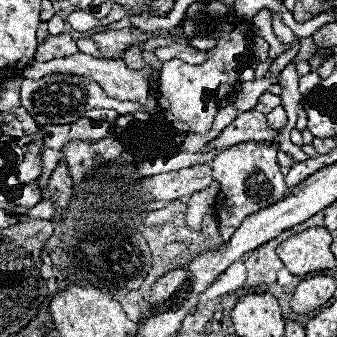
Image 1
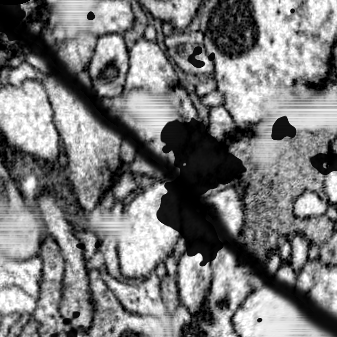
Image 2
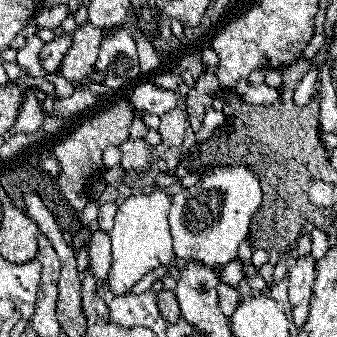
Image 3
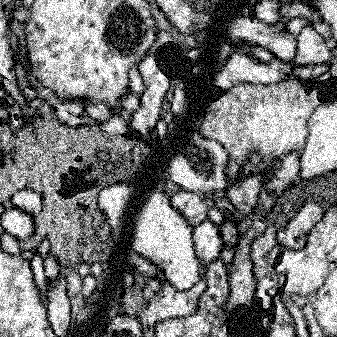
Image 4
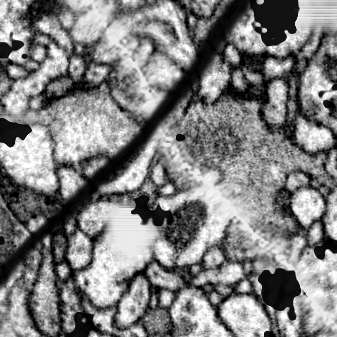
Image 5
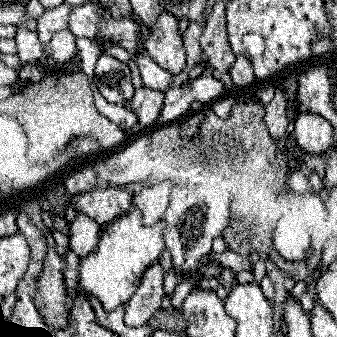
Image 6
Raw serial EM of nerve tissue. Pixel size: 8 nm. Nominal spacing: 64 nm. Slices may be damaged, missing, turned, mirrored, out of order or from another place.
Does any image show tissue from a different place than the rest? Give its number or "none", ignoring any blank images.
1

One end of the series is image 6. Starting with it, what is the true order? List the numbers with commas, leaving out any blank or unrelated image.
6, 5, 4, 3, 2

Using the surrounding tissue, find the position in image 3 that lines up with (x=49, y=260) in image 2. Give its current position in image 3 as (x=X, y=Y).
(x=48, y=266)

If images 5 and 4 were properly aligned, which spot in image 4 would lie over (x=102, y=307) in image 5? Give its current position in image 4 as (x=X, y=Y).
(x=187, y=294)

